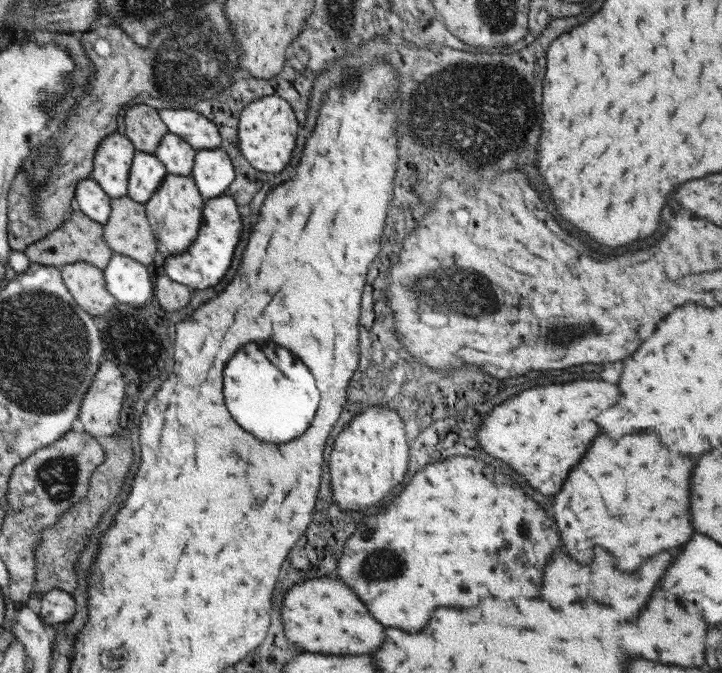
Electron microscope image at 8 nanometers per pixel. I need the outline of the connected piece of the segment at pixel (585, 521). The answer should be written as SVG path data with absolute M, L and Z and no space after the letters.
M646 430L640 434L640 464L638 464L638 434L624 436L620 440L612 440L608 434L602 434L594 440L590 452L574 472L568 474L562 490L554 498L554 518L558 522L562 534L562 549L580 563L592 560L592 548L600 546L612 552L618 560L616 567L634 572L638 570L650 556L660 554L662 550L670 550L686 544L694 526L690 522L690 478L694 472L696 460L688 456L678 456L670 452L654 430Z

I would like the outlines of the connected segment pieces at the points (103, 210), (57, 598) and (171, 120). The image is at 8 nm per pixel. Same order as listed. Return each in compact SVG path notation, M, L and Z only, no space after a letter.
M92 178L82 179L76 184L74 192L76 208L103 226L108 223L111 214L111 199L111 196L108 196Z
M52 589L40 596L38 618L51 628L57 628L62 622L70 620L76 614L74 597L65 590Z
M162 108L158 114L170 133L179 136L197 151L221 148L222 135L208 117L191 109Z

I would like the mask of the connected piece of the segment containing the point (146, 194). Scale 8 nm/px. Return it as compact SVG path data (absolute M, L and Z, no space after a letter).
M136 150L128 176L127 196L145 205L168 173L166 165L155 154Z

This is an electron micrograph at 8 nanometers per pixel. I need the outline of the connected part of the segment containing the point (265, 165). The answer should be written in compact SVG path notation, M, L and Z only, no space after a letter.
M266 96L243 108L238 124L238 146L246 160L256 170L262 172L282 172L294 154L296 136L298 136L298 120L292 107L284 98Z

